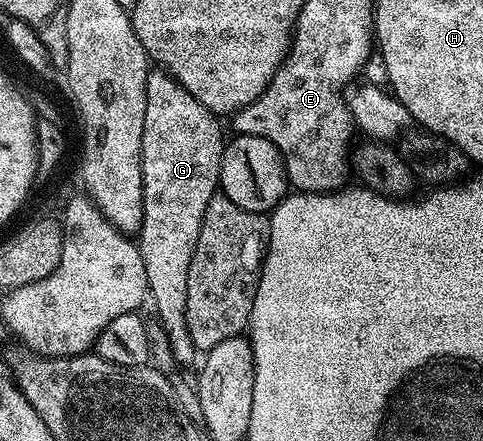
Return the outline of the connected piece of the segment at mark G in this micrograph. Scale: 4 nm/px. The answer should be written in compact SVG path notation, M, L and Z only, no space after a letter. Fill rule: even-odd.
M155 68L147 75L145 92L145 128L141 136L141 156L143 157L143 223L137 235L137 245L141 260L145 264L147 293L150 301L155 301L159 313L162 333L170 340L172 353L180 366L186 366L197 357L192 337L187 331L185 320L185 300L189 288L189 264L193 260L193 248L197 248L197 236L201 232L201 220L209 200L219 190L219 173L225 137L219 127L220 119L212 114L205 104L198 102L182 84L167 70Z

